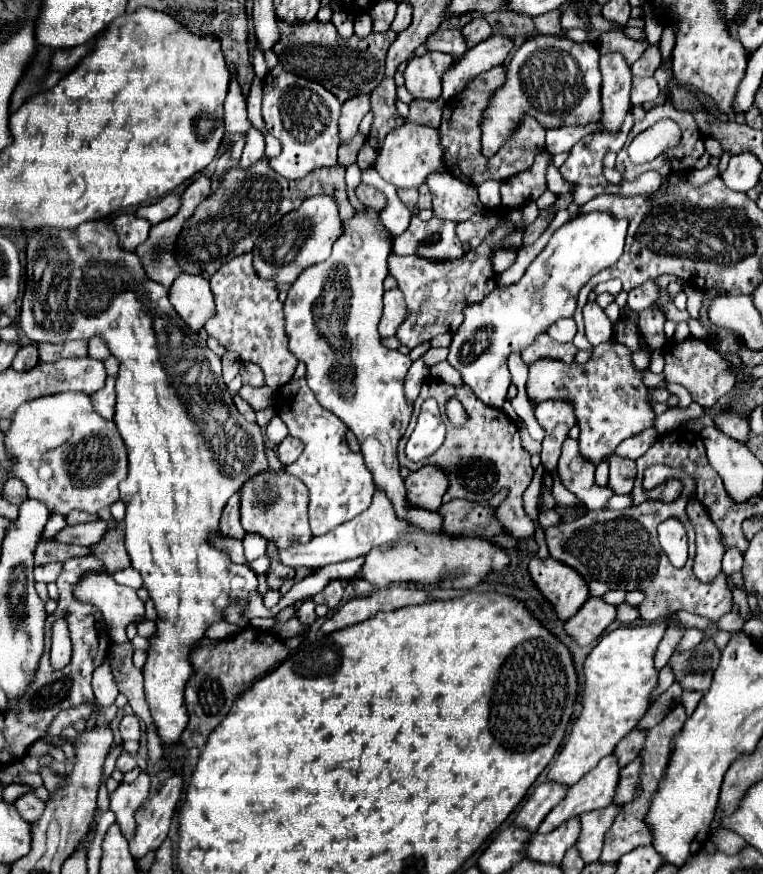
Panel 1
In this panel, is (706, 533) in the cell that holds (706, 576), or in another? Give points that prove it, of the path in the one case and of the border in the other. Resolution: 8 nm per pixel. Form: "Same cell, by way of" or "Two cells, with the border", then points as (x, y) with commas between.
Same cell, by way of (712, 550)

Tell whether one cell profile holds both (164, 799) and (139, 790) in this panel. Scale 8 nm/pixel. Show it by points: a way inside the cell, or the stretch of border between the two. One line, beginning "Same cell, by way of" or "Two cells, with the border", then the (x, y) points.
Two cells, with the border (128, 841), (133, 838), (136, 828), (134, 813), (139, 806), (146, 802), (151, 792)

